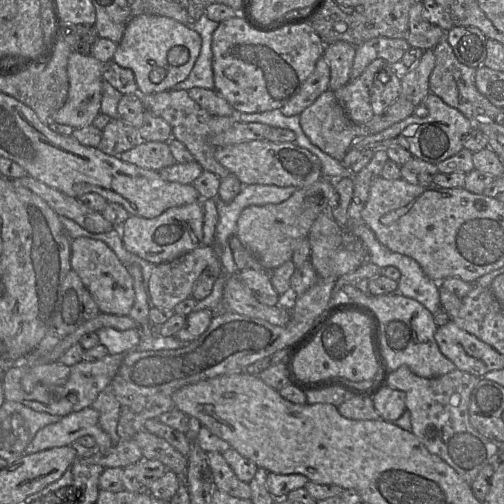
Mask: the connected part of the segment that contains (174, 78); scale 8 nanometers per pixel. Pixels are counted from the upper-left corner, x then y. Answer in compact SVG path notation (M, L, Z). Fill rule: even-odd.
M141 14L127 24L113 60L133 71L141 93L162 92L188 77L199 56L201 42L201 36L190 24L182 24L165 16Z

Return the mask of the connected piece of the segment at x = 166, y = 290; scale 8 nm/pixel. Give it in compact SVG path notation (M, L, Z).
M200 246L171 261L157 264L148 282L152 305L161 309L173 310L178 303L191 297L196 280L211 264L220 264L213 246Z

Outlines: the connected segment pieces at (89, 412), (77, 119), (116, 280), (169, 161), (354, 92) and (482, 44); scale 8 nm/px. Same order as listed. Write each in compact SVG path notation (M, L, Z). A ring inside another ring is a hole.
M90 406L72 411L61 417L58 422L39 429L26 447L25 454L70 446L84 435L92 436L100 451L105 451L112 446L111 438L99 425L98 412Z
M72 51L68 57L69 91L64 105L54 114L55 123L73 128L89 126L100 113L102 62L91 55Z
M78 237L71 240L71 269L80 277L101 313L126 316L135 302L133 279L125 265L109 246L101 240Z
M144 141L121 153L119 158L145 169L160 171L176 163L168 142Z
M377 58L371 61L357 78L334 91L338 103L354 123L361 124L373 117L374 113L370 105L373 80L380 71L389 74L386 69L389 66L397 65L391 65L387 61Z
M453 26L446 37L456 58L464 65L478 68L486 57L486 36L473 26Z

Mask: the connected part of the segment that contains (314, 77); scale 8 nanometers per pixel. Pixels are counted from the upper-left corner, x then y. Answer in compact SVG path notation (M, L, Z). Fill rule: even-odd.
M321 56L311 75L302 84L298 93L293 96L280 111L285 116L299 115L310 106L323 92L329 89L330 70L326 59Z

